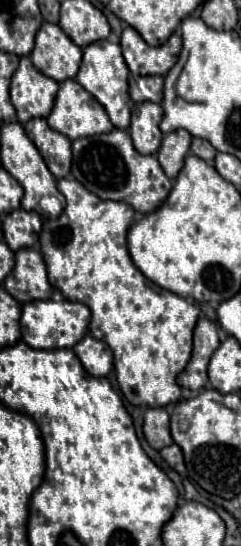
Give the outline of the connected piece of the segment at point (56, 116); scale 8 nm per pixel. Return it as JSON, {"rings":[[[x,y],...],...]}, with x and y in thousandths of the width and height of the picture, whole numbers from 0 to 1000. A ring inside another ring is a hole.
{"rings":[[[311,145],[245,152],[228,196],[195,214],[203,233],[253,240],[295,258],[353,247],[452,244],[469,236],[436,200]]]}

